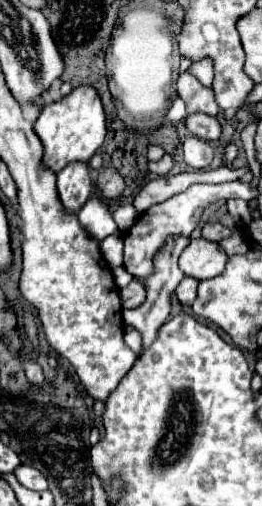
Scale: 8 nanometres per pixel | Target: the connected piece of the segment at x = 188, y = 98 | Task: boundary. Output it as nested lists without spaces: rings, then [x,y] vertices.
[[[181,73],[177,81],[177,93],[185,101],[185,117],[193,113],[205,113],[211,117],[219,115],[219,105],[213,97],[213,89],[203,87],[191,73]]]

